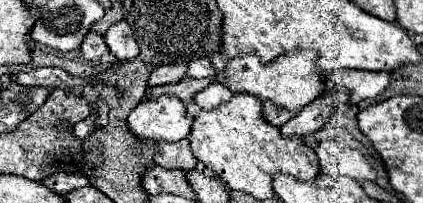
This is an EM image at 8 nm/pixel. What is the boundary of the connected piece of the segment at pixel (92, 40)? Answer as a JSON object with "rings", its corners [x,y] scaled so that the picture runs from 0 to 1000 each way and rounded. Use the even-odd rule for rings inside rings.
{"rings":[[[210,153],[210,163],[201,172],[196,212],[191,212],[191,271],[196,271],[206,300],[225,310],[225,300],[234,300],[243,271],[253,271],[253,261],[258,261],[258,232],[253,232],[248,192],[243,192],[239,172],[220,172],[220,163]]]}

